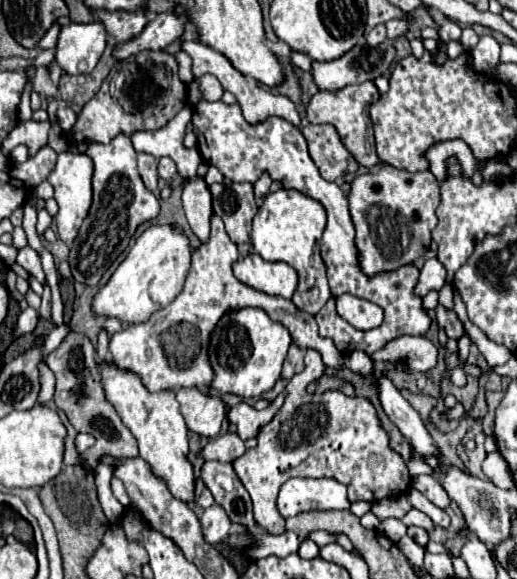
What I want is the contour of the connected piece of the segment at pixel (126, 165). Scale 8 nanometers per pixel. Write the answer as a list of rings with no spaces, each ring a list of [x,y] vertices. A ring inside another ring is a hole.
[[[119,134],[109,144],[89,144],[85,154],[95,164],[93,174],[93,206],[85,218],[79,236],[69,254],[71,274],[85,286],[97,286],[111,262],[129,246],[139,224],[153,220],[159,214],[159,202],[149,192],[137,172],[137,152],[129,136]]]

